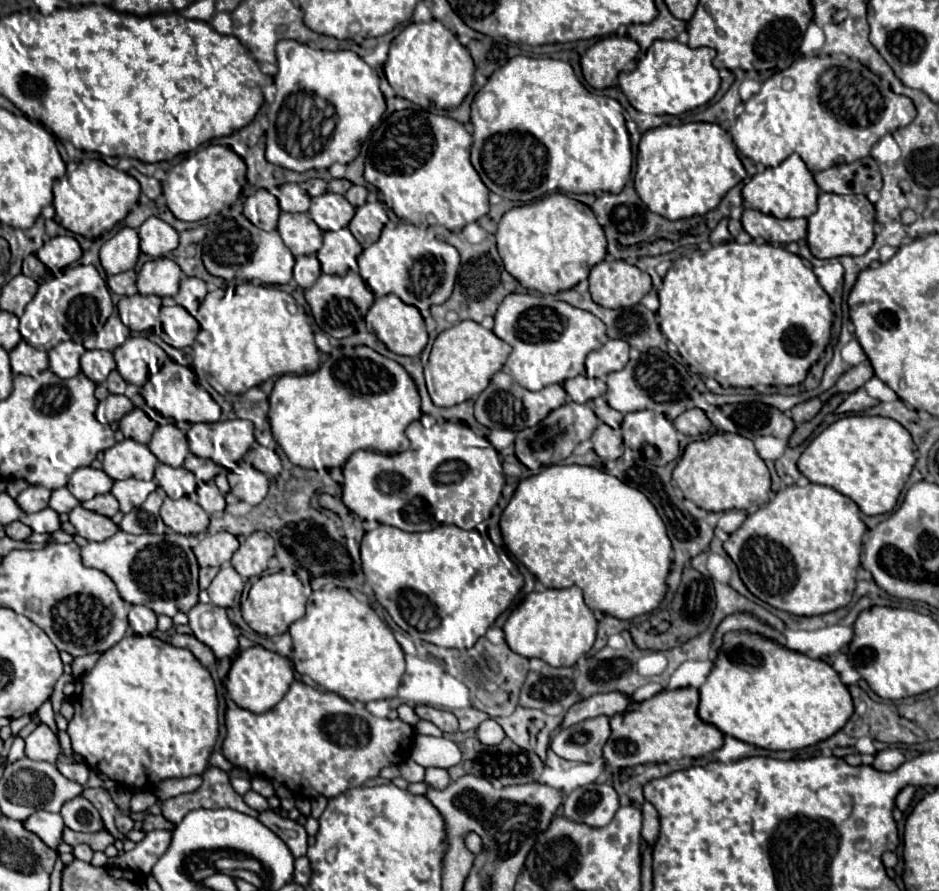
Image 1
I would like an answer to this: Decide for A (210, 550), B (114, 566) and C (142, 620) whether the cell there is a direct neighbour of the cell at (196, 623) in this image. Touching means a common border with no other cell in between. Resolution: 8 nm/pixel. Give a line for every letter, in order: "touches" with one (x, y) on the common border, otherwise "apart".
A: apart
B: touches (192, 607)
C: apart

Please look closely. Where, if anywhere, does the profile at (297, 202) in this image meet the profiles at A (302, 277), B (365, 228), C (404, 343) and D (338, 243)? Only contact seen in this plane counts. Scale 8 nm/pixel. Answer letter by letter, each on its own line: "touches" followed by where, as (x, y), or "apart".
A: apart
B: apart
C: apart
D: apart

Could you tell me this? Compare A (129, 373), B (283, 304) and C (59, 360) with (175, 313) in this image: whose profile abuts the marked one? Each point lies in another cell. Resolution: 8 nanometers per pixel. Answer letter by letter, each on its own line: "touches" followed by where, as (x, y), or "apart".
A: apart
B: touches (198, 323)
C: apart

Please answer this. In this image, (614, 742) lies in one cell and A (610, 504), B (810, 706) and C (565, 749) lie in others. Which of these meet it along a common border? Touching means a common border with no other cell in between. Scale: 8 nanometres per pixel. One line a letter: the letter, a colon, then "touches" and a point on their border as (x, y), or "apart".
A: apart
B: touches (703, 719)
C: touches (608, 738)

